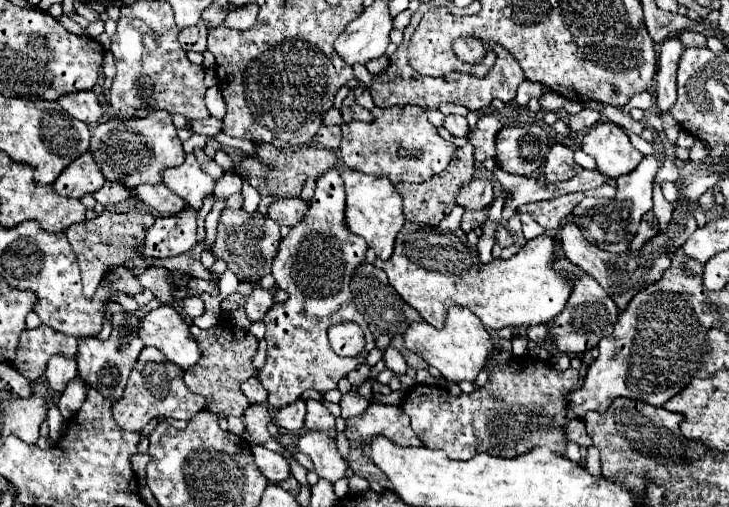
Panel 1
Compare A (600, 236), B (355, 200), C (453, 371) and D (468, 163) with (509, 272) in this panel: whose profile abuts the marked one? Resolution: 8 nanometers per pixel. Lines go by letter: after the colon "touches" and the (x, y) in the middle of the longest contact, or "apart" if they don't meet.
A: apart
B: touches (394, 244)
C: touches (446, 317)
D: touches (430, 224)

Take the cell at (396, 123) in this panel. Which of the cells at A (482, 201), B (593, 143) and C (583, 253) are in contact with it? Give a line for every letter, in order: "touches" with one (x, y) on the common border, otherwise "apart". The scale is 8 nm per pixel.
A: apart
B: apart
C: apart

